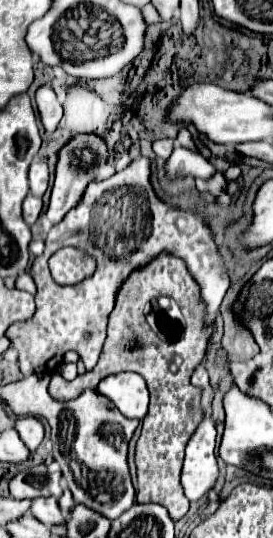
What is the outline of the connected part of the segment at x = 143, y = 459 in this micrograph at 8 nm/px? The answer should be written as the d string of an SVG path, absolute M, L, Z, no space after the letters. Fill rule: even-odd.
M160 252L156 260L150 260L146 266L136 268L130 276L122 282L120 290L116 292L116 306L110 314L108 322L108 338L104 344L104 352L100 354L98 364L74 380L64 380L60 374L54 374L50 380L50 396L56 400L72 400L80 396L86 388L96 388L96 384L108 376L116 374L118 370L130 370L140 374L150 390L150 410L142 420L142 434L136 442L136 474L138 474L138 502L156 502L168 508L170 517L176 521L187 513L190 501L182 492L180 475L184 459L184 450L190 436L196 432L198 424L202 422L202 408L200 408L200 390L192 388L190 376L202 362L206 348L212 344L212 326L204 326L206 318L206 302L200 296L200 286L190 276L186 262L170 252ZM170 296L178 302L184 318L186 318L186 334L178 338L178 342L162 342L148 326L144 308L150 300ZM140 340L138 350L130 350L130 344Z

